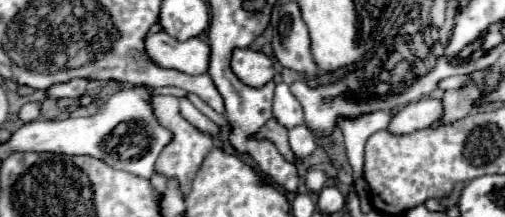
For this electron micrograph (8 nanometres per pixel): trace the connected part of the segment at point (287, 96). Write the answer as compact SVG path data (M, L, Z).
M279 83L275 89L273 117L287 129L293 129L293 127L305 123L301 103L293 97L293 93L289 91L289 85L285 85L285 83Z

